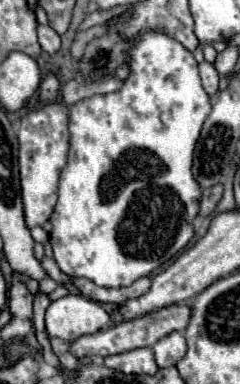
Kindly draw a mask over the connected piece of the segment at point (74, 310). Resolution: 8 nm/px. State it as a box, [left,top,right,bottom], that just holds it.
[46,294,110,342]

